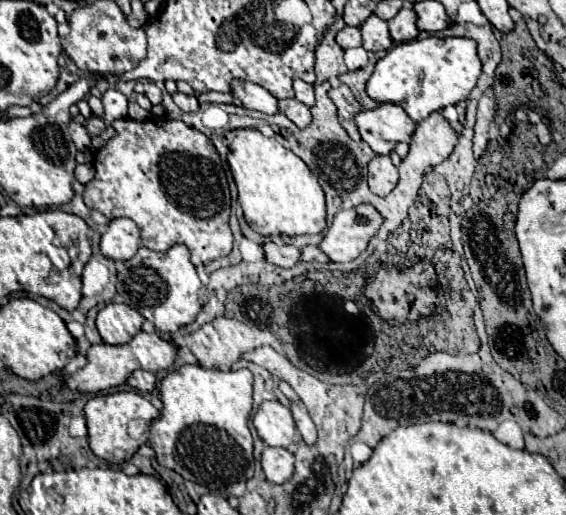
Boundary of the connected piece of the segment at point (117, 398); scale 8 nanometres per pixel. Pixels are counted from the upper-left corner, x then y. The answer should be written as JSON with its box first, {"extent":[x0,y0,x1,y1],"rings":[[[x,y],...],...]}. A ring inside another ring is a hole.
{"extent":[84,391,160,465],"rings":[[[118,391],[88,399],[88,403],[84,405],[84,417],[88,425],[88,443],[92,453],[114,465],[130,459],[136,449],[148,441],[150,421],[158,415],[160,411],[144,395],[134,391]]]}

